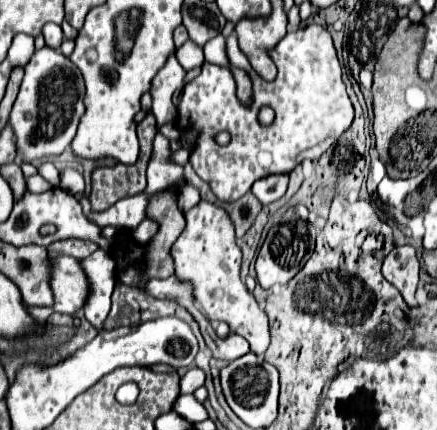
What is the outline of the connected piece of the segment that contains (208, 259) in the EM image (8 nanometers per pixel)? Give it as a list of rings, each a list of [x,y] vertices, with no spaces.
[[[200,200],[194,208],[186,212],[186,228],[172,246],[172,256],[176,264],[176,276],[180,280],[190,280],[194,284],[196,304],[210,320],[228,322],[234,334],[240,334],[250,342],[250,348],[256,356],[264,356],[270,344],[268,318],[266,312],[254,300],[254,294],[248,292],[240,280],[240,260],[242,252],[236,246],[234,226],[230,216],[206,200]]]

